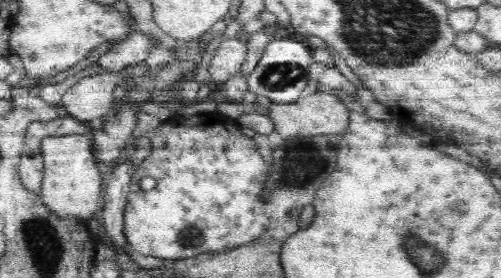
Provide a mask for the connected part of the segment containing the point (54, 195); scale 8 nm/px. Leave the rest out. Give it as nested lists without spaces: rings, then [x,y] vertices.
[[[82,134],[47,136],[41,140],[39,153],[43,158],[44,176],[40,196],[43,204],[57,217],[88,219],[94,216],[100,198],[102,178],[98,166],[92,160],[92,140]]]

